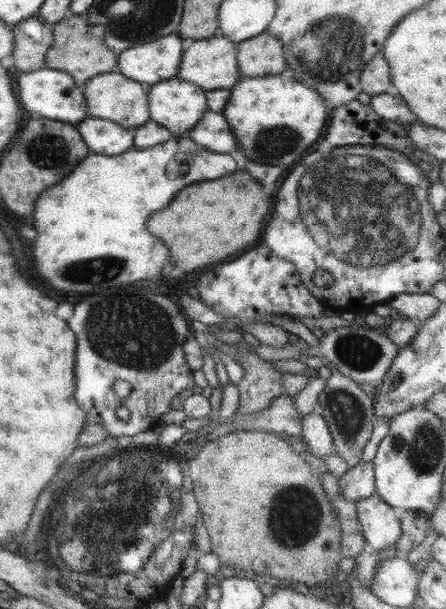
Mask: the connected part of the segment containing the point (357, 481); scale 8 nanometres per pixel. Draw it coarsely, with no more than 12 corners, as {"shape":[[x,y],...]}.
{"shape":[[359,462],[342,475],[338,494],[354,503],[374,494],[373,464]]}

